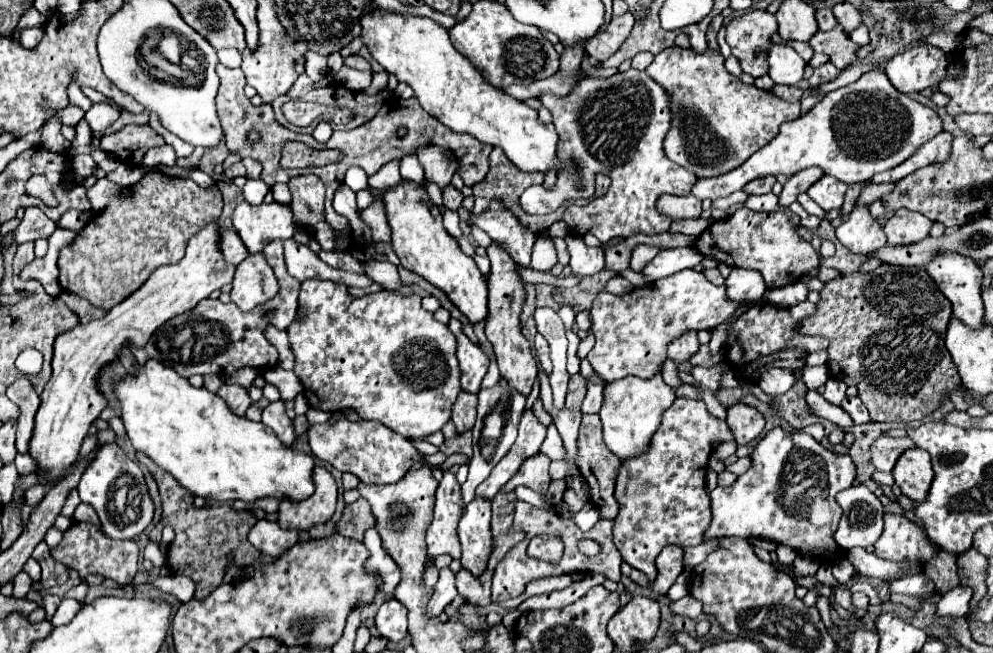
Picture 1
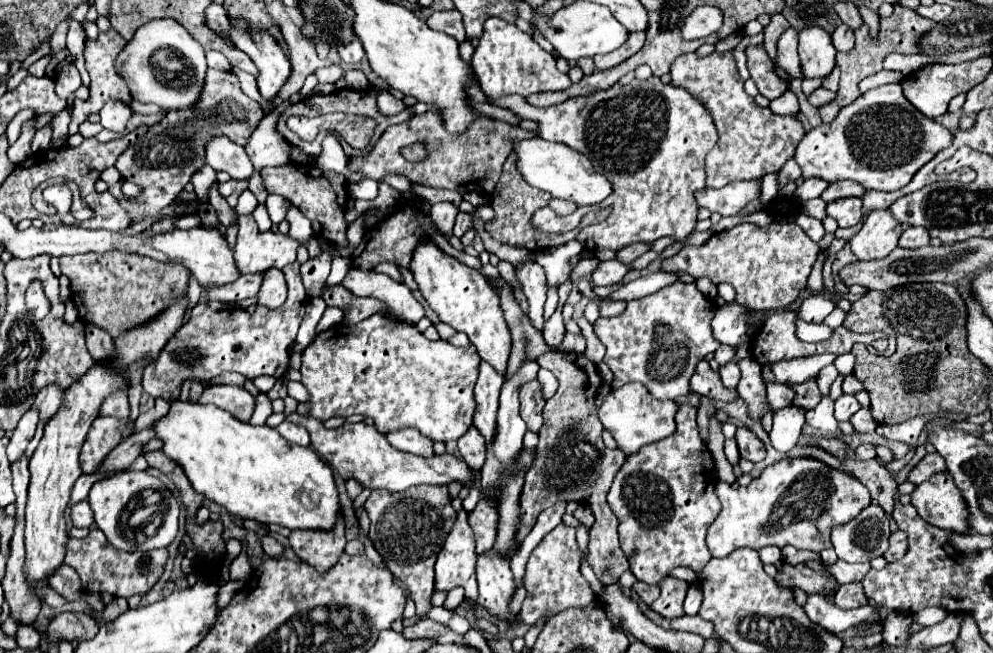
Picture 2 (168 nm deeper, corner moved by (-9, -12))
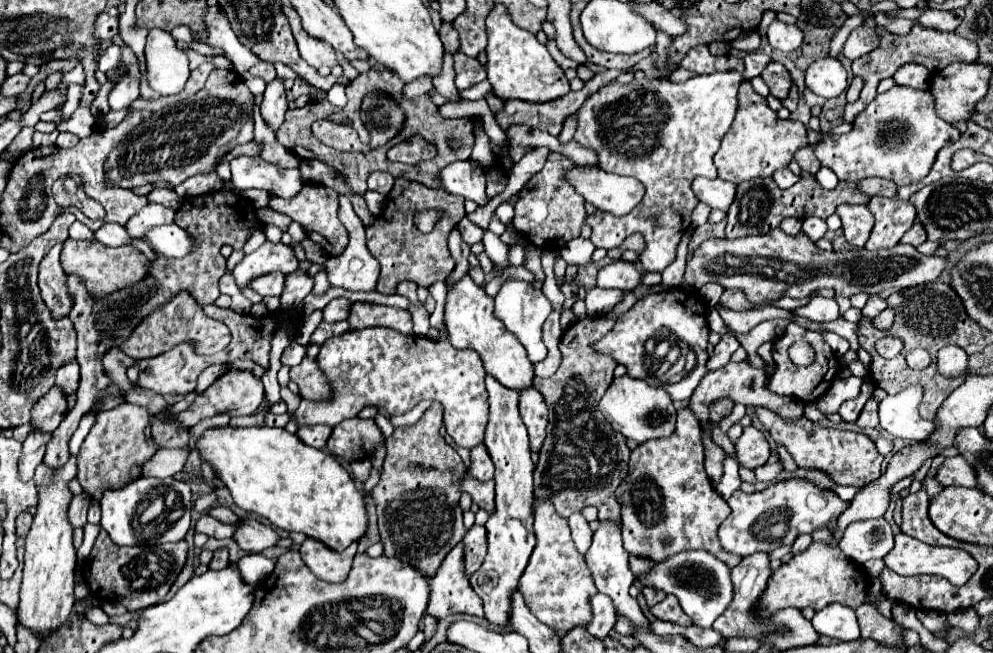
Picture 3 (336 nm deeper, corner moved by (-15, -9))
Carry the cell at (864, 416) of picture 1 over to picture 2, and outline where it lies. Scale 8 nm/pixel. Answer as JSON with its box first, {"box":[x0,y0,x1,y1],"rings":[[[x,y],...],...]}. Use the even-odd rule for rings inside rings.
{"box":[850,409,876,433],"rings":[[[860,409],[860,411],[856,411],[856,415],[854,417],[850,417],[850,423],[854,425],[854,429],[856,429],[856,433],[872,433],[872,431],[876,431],[876,421],[874,421],[874,417],[870,415],[870,409]]]}

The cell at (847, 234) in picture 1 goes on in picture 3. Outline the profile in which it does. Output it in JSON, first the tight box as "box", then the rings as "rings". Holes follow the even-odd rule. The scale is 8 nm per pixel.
{"box":[866,196,916,250],"rings":[[[874,196],[870,200],[870,212],[874,214],[876,224],[870,234],[870,240],[866,242],[868,250],[896,246],[898,240],[902,238],[902,234],[916,220],[916,210],[912,208],[912,204],[898,200],[898,198]]]}

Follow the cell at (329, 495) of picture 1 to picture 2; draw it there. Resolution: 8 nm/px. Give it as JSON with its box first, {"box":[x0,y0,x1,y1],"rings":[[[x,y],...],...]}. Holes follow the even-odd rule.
{"box":[288,515,344,571],"rings":[[[338,515],[338,521],[330,531],[294,529],[288,541],[302,561],[318,567],[318,571],[328,571],[344,553],[344,517]]]}

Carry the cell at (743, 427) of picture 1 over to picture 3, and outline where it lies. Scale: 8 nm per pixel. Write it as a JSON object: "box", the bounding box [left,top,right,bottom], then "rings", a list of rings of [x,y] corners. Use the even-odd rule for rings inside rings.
{"box":[734,426,770,470],"rings":[[[754,426],[744,428],[742,436],[734,442],[734,448],[736,448],[738,464],[748,470],[754,470],[754,468],[766,464],[766,460],[770,458],[770,446],[768,446],[766,438]]]}

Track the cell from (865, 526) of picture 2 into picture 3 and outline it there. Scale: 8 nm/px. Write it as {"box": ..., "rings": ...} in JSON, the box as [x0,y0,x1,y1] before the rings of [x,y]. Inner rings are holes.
{"box":[840,518,894,564],"rings":[[[884,518],[850,524],[840,542],[842,552],[858,564],[884,558],[894,548],[894,534]]]}

